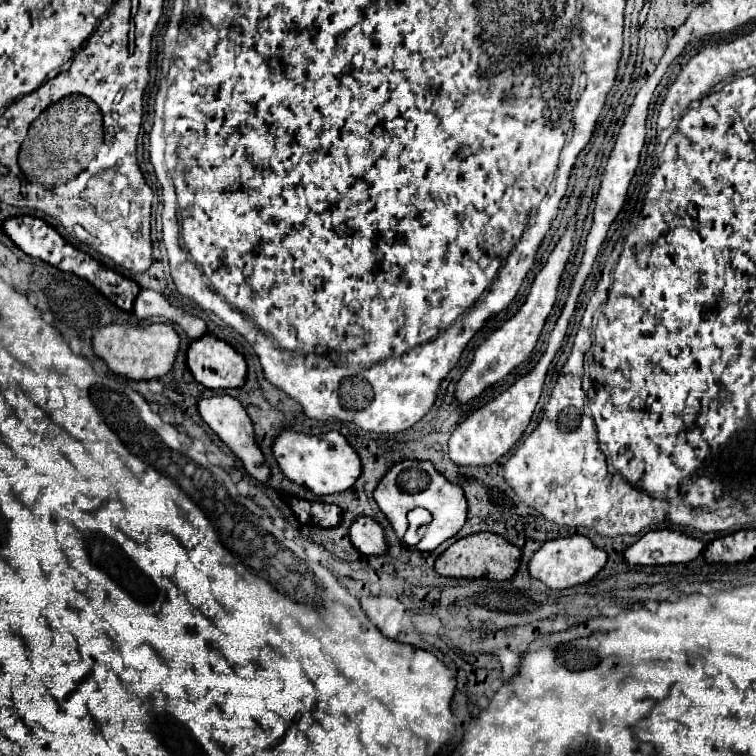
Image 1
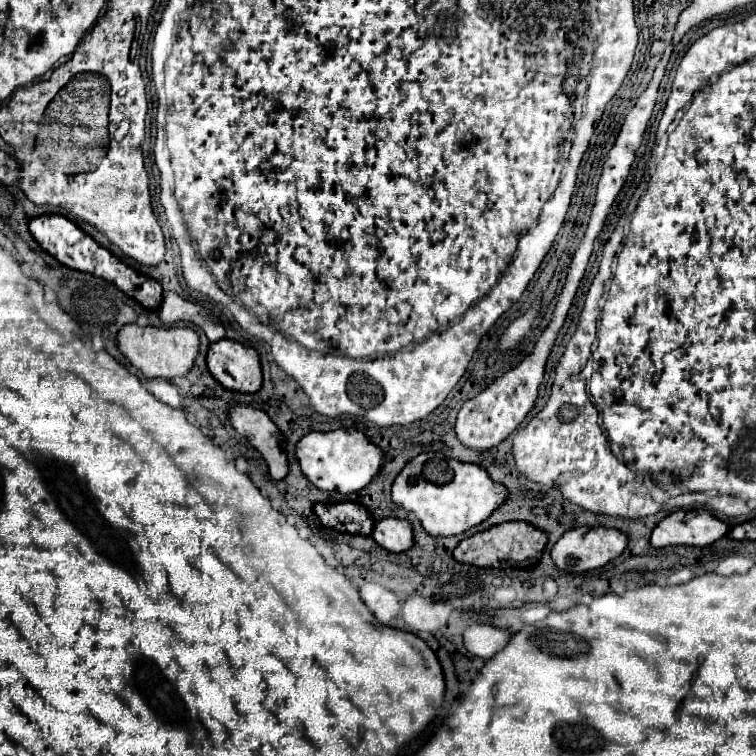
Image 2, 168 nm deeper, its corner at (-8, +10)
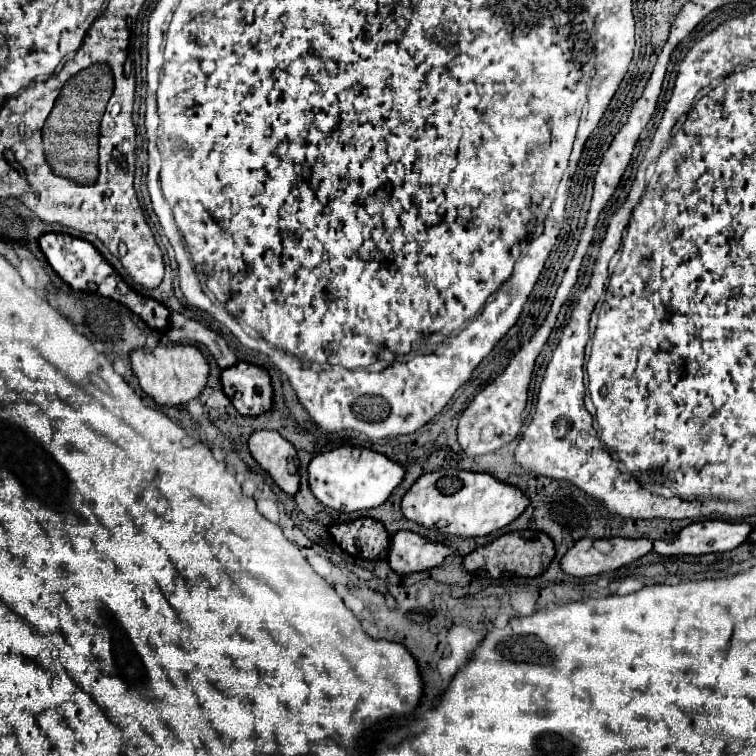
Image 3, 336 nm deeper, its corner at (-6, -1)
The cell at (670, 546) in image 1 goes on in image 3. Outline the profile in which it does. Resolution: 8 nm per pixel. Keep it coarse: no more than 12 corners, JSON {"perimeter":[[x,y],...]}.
{"perimeter":[[702,520],[672,542],[662,556],[728,552],[748,538],[746,522]]}

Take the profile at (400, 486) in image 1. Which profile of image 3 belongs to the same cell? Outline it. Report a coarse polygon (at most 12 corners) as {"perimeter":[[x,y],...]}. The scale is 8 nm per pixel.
{"perimeter":[[438,470],[402,500],[408,520],[454,536],[514,522],[528,496],[490,474]]}

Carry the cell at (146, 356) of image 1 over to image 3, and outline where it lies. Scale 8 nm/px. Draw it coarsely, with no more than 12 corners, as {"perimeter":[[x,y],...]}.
{"perimeter":[[192,344],[138,348],[132,370],[164,406],[186,406],[210,366]]}

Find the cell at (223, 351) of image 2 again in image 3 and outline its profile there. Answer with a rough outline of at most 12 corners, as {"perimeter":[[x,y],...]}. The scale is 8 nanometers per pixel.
{"perimeter":[[238,362],[222,370],[222,388],[240,414],[272,408],[264,368]]}

